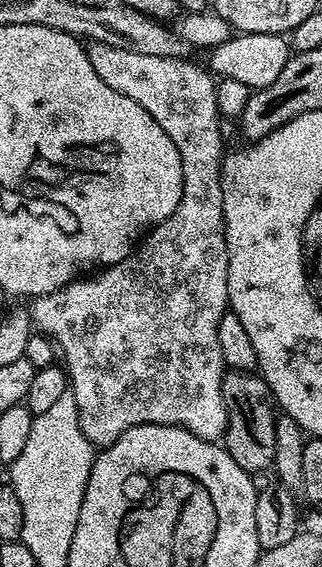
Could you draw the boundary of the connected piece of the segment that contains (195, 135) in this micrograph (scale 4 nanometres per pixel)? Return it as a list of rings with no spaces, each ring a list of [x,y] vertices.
[[[94,41],[88,46],[87,52],[91,59],[91,67],[95,67],[95,75],[107,83],[107,87],[115,87],[127,99],[135,99],[163,131],[167,131],[171,143],[175,143],[175,151],[179,151],[179,159],[183,163],[183,199],[179,199],[179,207],[171,211],[171,215],[163,223],[153,226],[146,234],[144,241],[134,248],[129,256],[124,257],[119,263],[104,266],[100,271],[92,275],[82,276],[76,281],[70,281],[59,291],[51,291],[42,297],[32,298],[31,321],[36,332],[44,333],[54,346],[65,356],[64,364],[69,374],[69,384],[77,410],[79,411],[79,427],[85,438],[94,447],[104,447],[115,443],[123,431],[140,425],[178,425],[191,435],[195,435],[204,441],[220,442],[225,435],[227,423],[227,407],[223,407],[223,379],[227,372],[223,351],[219,351],[219,319],[229,309],[229,292],[227,291],[227,243],[225,242],[225,220],[223,219],[223,191],[221,190],[221,166],[223,164],[223,152],[221,153],[221,125],[217,122],[217,89],[214,78],[208,68],[192,65],[192,60],[179,57],[160,57],[159,55],[139,55],[130,49],[120,49],[114,45],[108,45],[102,41]]]

